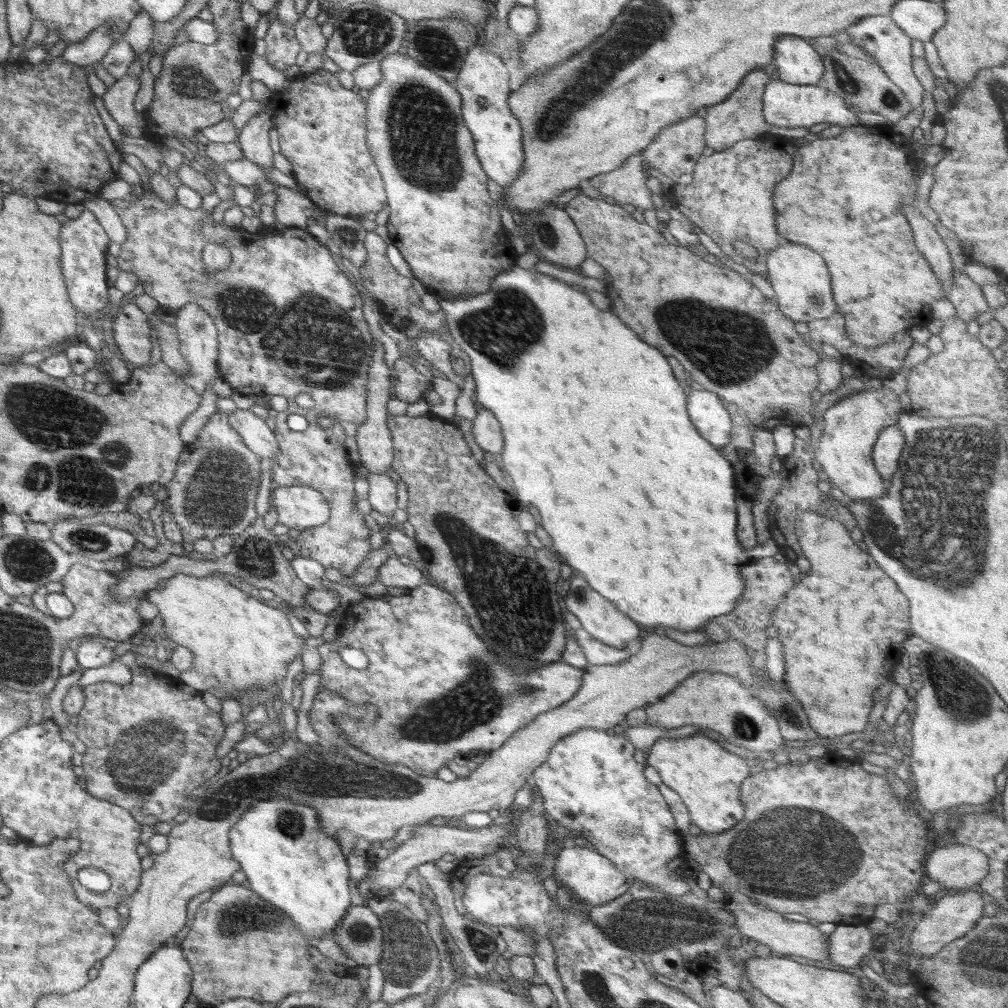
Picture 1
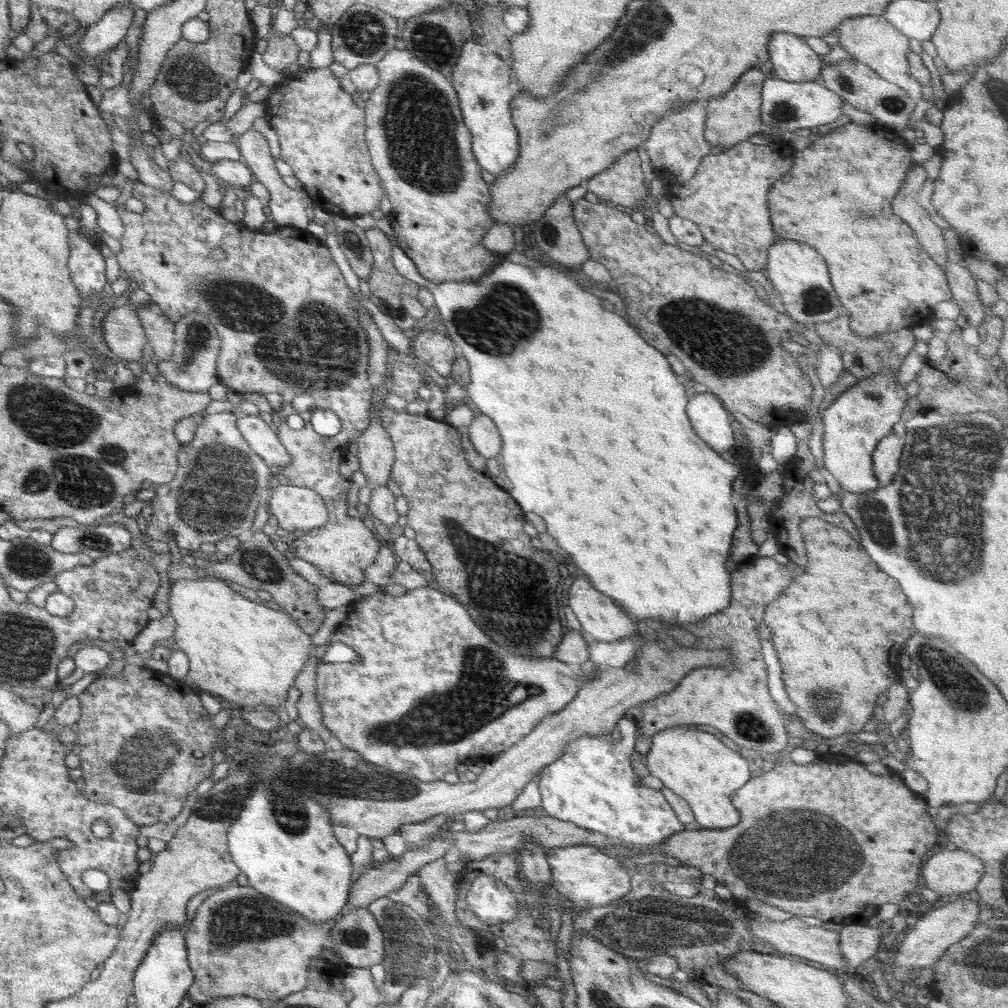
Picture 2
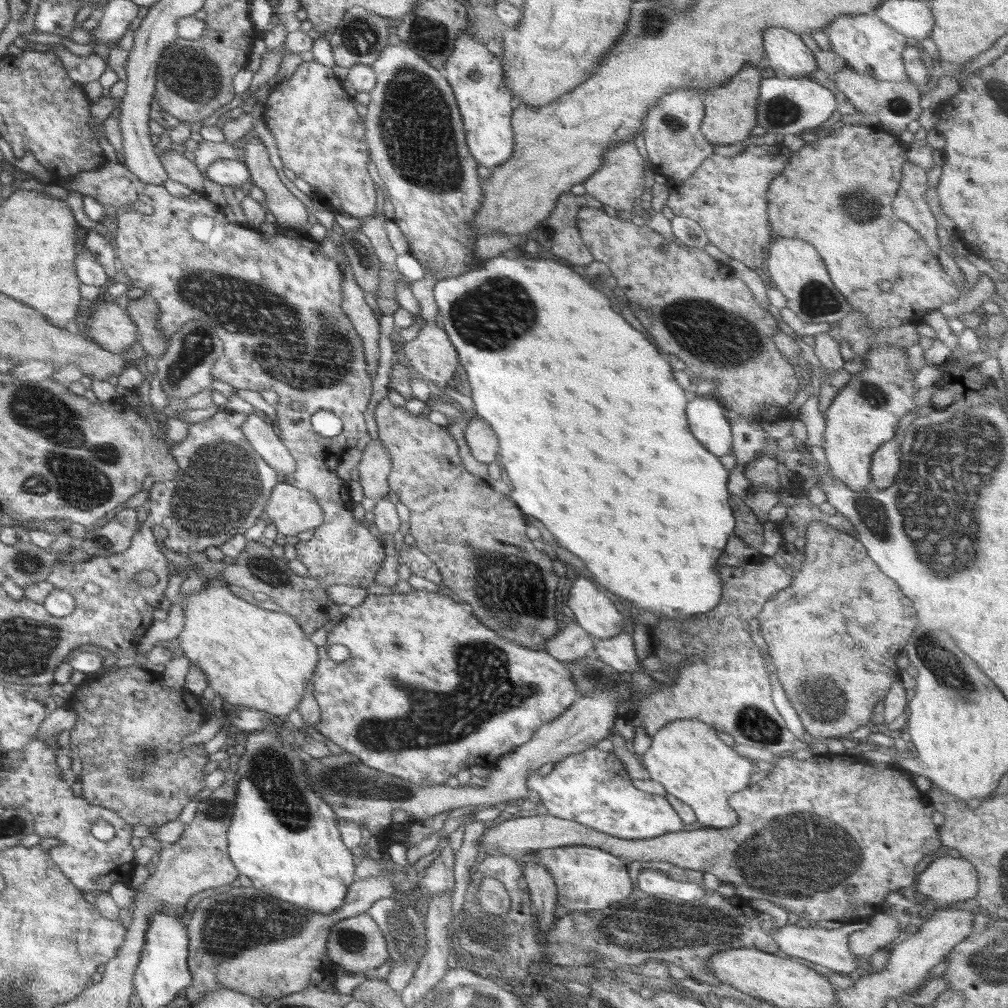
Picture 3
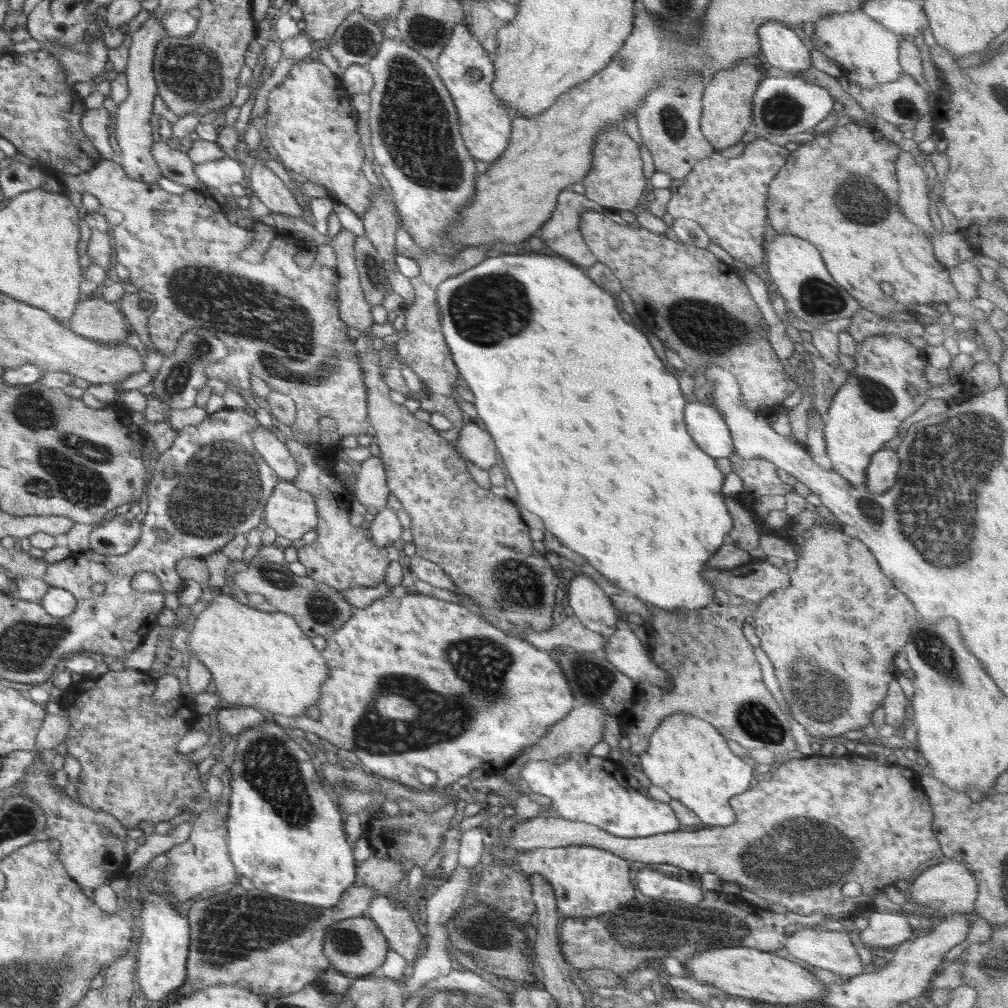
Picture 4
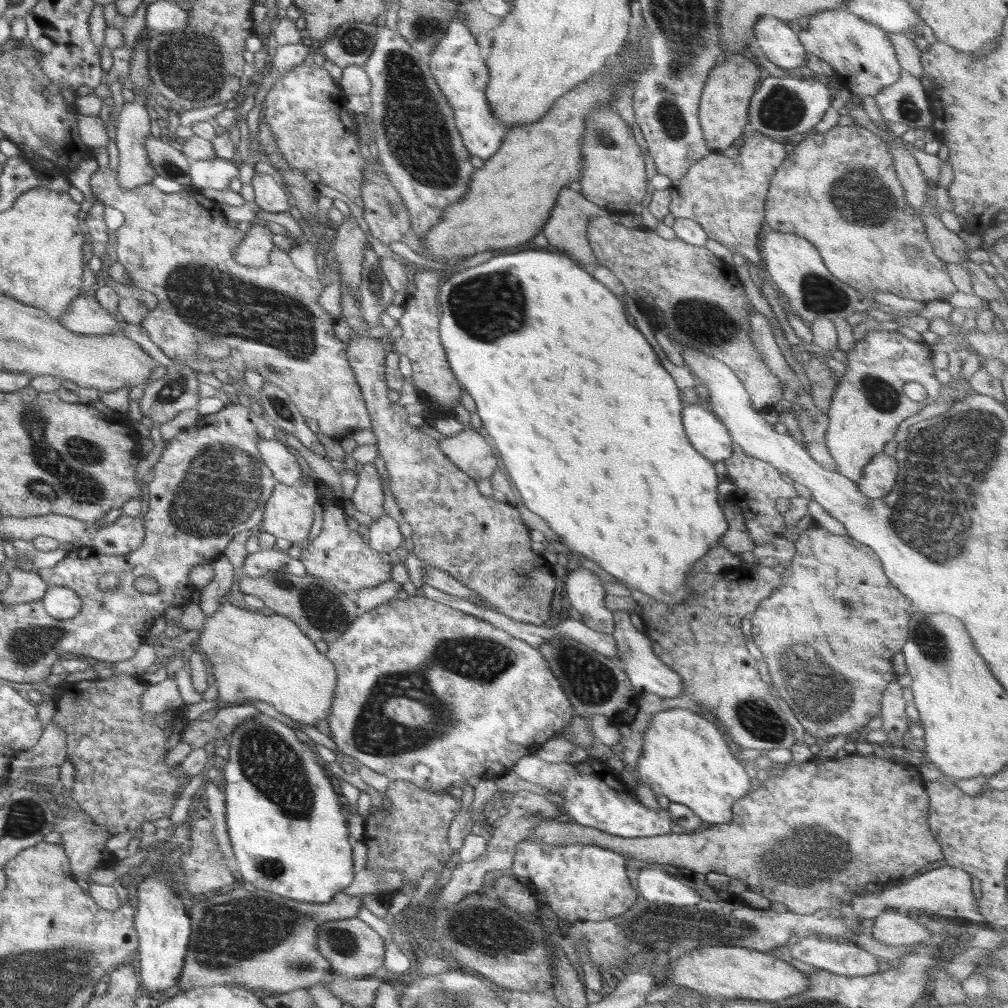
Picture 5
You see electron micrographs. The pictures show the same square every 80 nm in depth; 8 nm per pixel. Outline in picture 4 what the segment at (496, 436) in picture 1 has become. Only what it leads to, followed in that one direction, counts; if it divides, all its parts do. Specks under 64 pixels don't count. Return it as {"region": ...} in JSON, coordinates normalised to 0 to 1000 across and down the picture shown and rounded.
{"region":[[[463,417],[455,432],[454,437],[450,438],[450,445],[456,454],[460,453],[482,467],[492,461],[492,439],[475,418]]]}

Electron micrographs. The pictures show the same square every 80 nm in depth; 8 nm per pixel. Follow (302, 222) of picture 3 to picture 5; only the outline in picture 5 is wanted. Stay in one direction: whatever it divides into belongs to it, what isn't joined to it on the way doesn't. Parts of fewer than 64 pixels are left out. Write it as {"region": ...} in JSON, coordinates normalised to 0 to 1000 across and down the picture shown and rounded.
{"region":[[[253,172],[249,184],[257,206],[267,210],[288,210],[287,194],[274,176]]]}

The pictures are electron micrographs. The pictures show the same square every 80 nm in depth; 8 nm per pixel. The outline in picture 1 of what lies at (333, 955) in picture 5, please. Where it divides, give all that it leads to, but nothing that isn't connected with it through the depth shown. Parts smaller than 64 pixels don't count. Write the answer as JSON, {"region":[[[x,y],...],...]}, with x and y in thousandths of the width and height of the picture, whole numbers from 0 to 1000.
{"region":[[[363,898],[348,899],[328,931],[343,949],[360,959],[374,957],[379,949],[380,924],[375,910]]]}

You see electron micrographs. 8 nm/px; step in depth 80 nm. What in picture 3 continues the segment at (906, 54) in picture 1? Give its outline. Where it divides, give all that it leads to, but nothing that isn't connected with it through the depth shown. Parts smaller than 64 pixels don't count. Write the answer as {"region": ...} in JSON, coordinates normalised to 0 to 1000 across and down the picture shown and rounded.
{"region":[[[865,13],[831,16],[823,26],[816,28],[816,32],[823,40],[822,50],[832,54],[840,65],[853,73],[869,80],[905,82],[899,74],[895,58],[895,51],[901,46],[899,37]]]}

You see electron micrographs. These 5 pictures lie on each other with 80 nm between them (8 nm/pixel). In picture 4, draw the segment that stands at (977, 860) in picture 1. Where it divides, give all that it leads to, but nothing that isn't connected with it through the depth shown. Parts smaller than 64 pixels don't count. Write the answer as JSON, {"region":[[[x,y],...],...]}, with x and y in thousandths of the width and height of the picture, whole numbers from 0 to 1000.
{"region":[[[943,851],[940,854],[937,853],[937,856],[922,860],[913,868],[907,870],[905,877],[895,886],[899,891],[917,898],[920,909],[954,907],[965,912],[969,910],[966,903],[966,895],[970,887],[969,873],[962,866],[961,860]]]}

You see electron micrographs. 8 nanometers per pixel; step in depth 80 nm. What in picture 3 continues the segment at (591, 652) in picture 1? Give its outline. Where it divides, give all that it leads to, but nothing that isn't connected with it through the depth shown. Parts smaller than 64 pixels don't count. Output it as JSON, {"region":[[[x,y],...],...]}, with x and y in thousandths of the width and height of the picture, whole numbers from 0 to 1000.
{"region":[[[617,626],[604,634],[590,634],[587,650],[616,668],[628,668],[637,663],[631,650],[627,630]]]}

